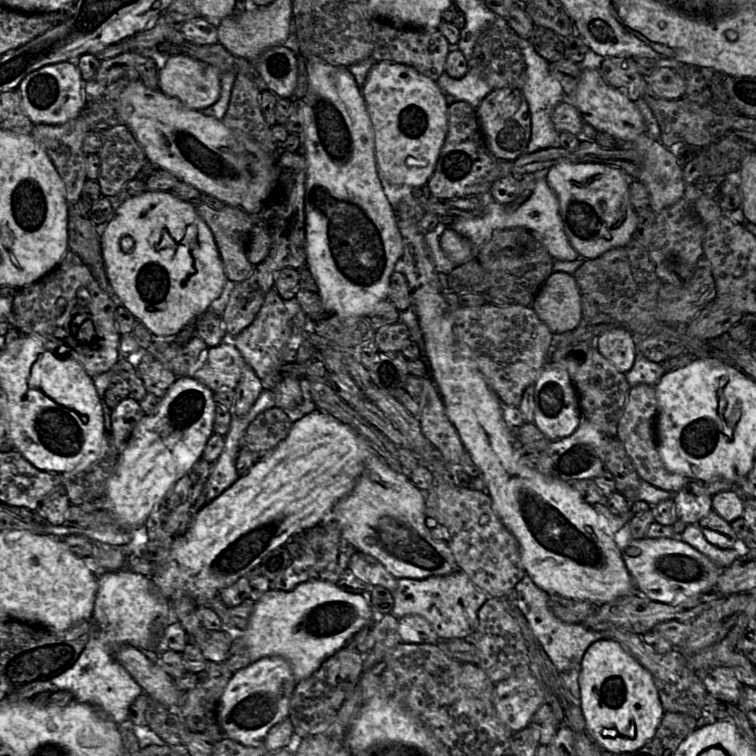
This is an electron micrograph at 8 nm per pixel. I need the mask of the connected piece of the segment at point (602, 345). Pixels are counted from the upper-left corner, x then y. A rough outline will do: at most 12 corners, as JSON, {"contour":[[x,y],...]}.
{"contour":[[626,327],[603,332],[596,347],[622,373],[632,369],[637,339]]}

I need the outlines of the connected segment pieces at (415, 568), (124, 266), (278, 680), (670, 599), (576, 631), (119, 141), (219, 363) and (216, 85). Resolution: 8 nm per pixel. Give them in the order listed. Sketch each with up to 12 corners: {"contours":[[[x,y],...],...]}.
{"contours":[[[375,453],[330,518],[396,579],[458,569],[425,493]],[[146,190],[100,229],[108,281],[154,335],[227,282],[197,208]],[[279,656],[234,673],[218,706],[224,737],[262,745],[296,684]],[[680,539],[621,549],[637,593],[666,604],[712,593],[722,572]],[[526,575],[517,605],[559,673],[581,668],[606,638],[558,619],[549,595]],[[124,123],[103,131],[96,181],[112,200],[147,161]],[[223,340],[193,377],[213,392],[234,389],[246,364]],[[185,54],[166,56],[159,90],[189,109],[219,99],[219,70]]]}

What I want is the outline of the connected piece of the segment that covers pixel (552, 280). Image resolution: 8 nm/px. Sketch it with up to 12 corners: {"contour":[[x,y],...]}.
{"contour":[[553,272],[531,308],[555,335],[581,324],[572,274]]}

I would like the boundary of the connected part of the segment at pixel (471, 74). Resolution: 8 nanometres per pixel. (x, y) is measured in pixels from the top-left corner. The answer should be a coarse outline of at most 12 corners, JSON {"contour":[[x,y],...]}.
{"contour":[[470,66],[459,79],[444,72],[437,84],[444,94],[475,109],[493,90]]}

